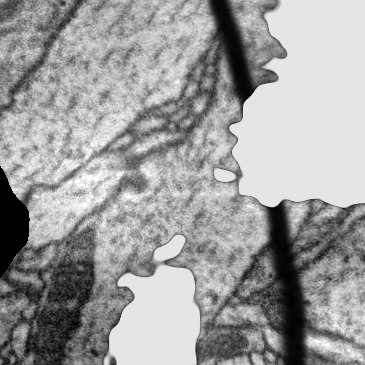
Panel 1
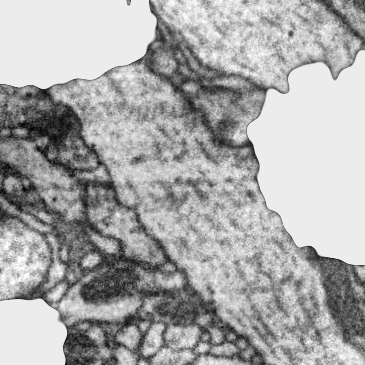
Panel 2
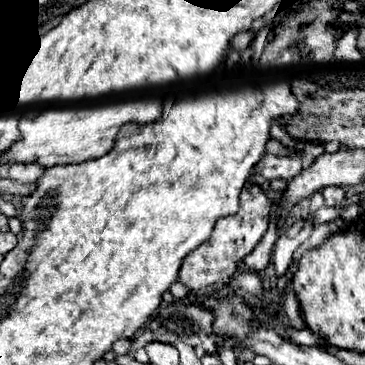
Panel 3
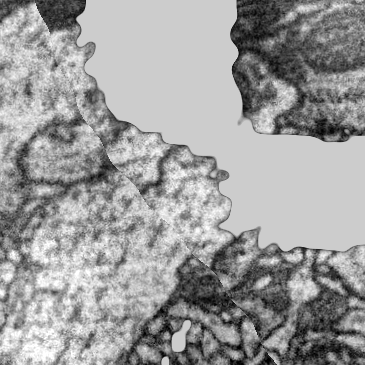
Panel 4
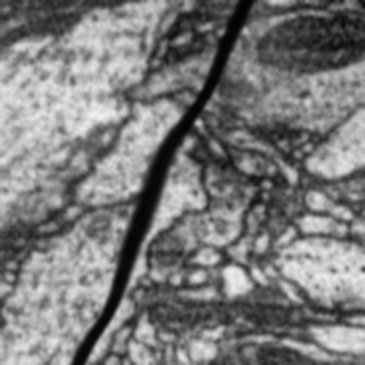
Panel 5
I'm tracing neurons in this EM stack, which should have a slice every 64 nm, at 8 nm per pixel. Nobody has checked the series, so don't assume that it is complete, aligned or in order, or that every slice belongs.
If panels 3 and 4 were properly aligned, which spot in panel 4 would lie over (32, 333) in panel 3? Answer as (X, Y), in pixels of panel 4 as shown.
(67, 333)

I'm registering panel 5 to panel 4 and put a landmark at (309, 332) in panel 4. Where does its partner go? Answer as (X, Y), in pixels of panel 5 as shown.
(242, 329)

